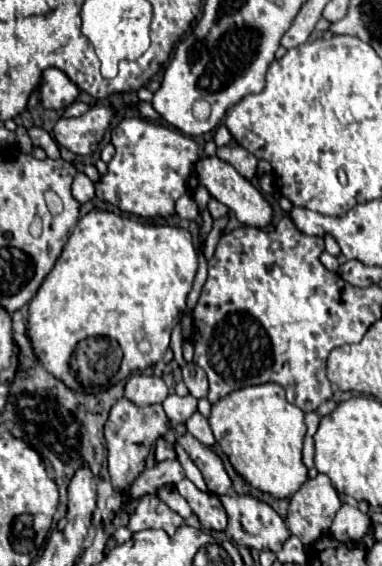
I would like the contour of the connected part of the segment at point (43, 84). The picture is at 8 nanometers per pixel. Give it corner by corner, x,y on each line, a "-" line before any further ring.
46,68
38,84
40,102
48,110
62,110
78,98
78,86
68,80
68,76
58,68

